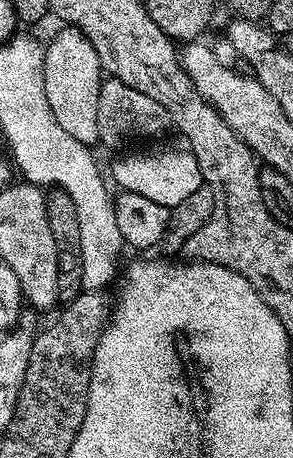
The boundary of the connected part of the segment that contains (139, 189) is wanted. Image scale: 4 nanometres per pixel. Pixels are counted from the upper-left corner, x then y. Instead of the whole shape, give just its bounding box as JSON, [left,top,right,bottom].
[112,145,203,209]

